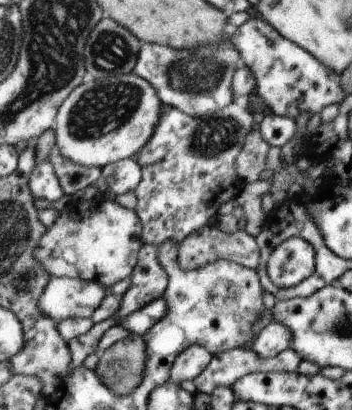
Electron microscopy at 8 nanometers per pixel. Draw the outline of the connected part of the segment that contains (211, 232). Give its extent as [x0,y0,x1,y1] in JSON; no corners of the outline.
[176,225,259,271]

